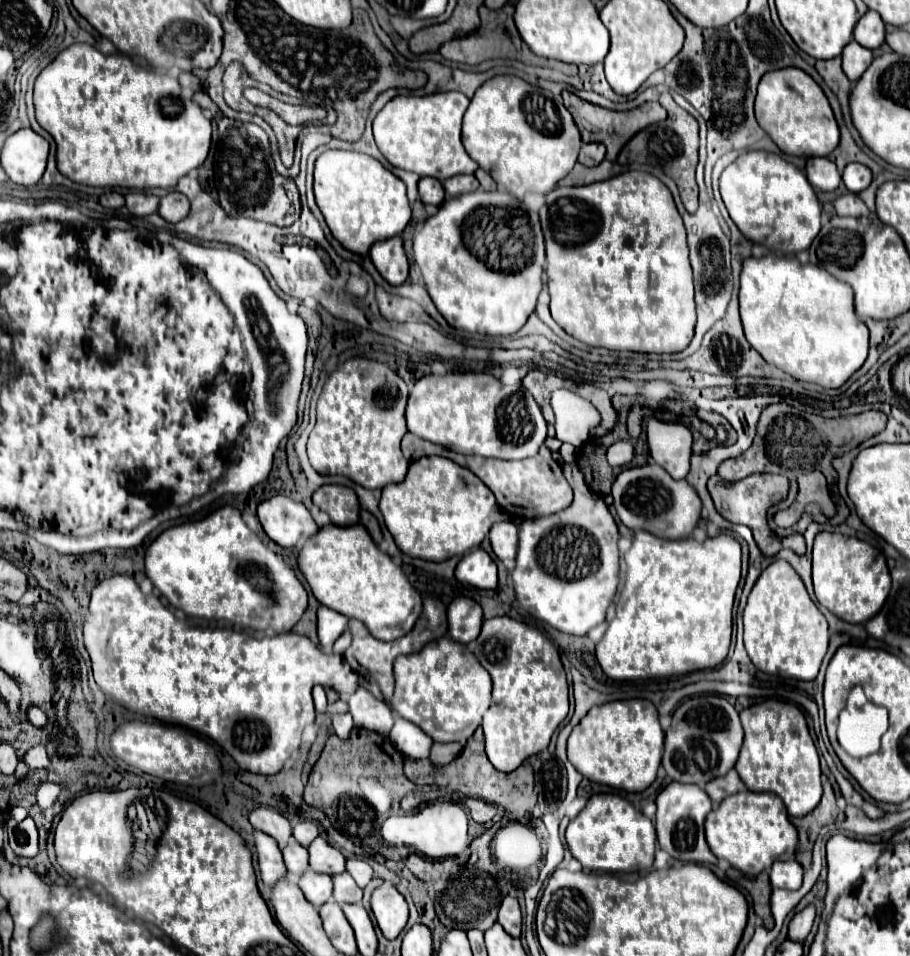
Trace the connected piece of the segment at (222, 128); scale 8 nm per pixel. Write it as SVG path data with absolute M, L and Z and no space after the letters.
M229 117L217 119L219 141L215 153L215 185L219 203L231 217L249 217L277 227L289 227L299 219L301 203L293 179L281 177L275 169L269 137L255 123L241 123Z

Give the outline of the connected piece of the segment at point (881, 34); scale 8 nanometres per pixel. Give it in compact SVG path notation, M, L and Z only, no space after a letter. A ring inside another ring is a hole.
M867 11L855 25L855 39L867 47L877 49L885 41L885 23L877 11Z

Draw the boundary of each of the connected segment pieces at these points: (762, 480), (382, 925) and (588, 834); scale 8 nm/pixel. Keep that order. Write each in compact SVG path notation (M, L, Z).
M713 475L707 483L709 493L713 497L713 503L717 507L717 511L731 523L743 523L753 531L753 537L759 545L759 549L763 551L763 555L777 555L783 545L781 541L771 533L769 525L767 525L767 509L773 503L779 503L787 497L787 489L789 489L789 481L781 475L749 475L737 483L727 483L723 481L719 475Z
M381 885L371 897L371 909L377 925L387 939L395 939L409 919L409 907L405 897L393 885Z
M611 793L593 795L587 807L567 827L567 847L591 871L641 871L653 865L655 827L627 799Z

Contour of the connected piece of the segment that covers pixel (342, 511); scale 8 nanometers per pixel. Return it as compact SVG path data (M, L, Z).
M323 485L313 493L313 503L329 513L331 523L355 525L359 523L359 499L351 487Z

